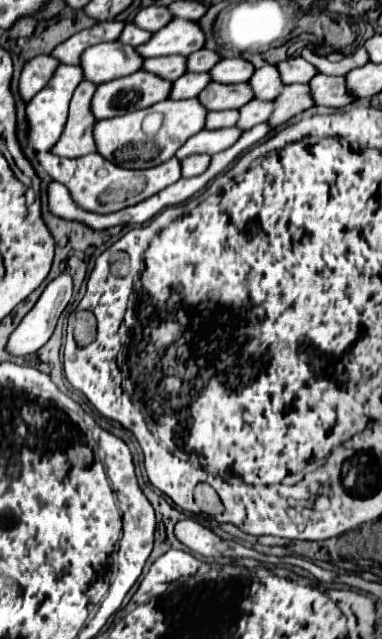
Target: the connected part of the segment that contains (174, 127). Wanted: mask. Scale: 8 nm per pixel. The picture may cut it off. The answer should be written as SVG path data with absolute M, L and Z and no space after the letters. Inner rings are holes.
M190 98L190 100L164 100L146 110L136 110L136 112L128 112L124 116L98 120L92 128L96 152L102 154L112 164L122 166L122 168L132 168L132 170L152 168L152 166L158 166L158 164L170 160L174 156L174 152L178 150L178 146L182 146L182 142L186 142L186 138L200 132L204 128L204 116L206 116L206 108L202 108L202 104L196 98ZM150 112L164 114L164 124L162 124L160 132L152 138L144 136L140 130L142 118Z

